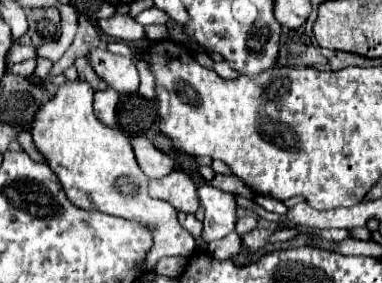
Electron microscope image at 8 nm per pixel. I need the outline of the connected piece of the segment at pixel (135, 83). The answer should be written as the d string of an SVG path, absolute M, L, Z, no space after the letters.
M93 47L87 59L97 77L117 93L135 93L139 89L139 73L133 59L113 55L105 47Z

